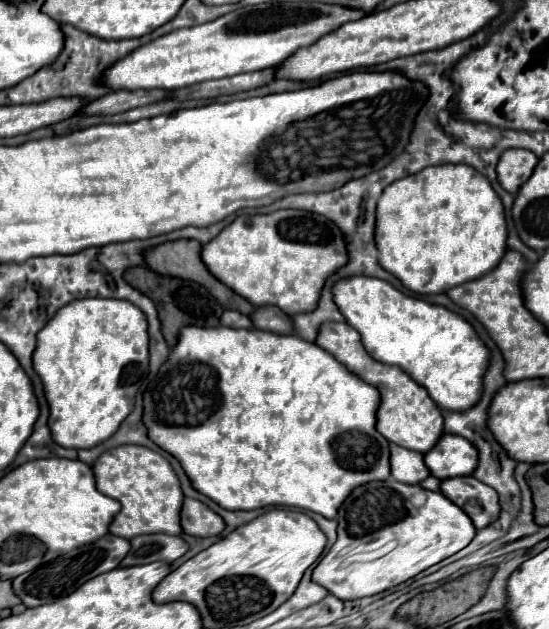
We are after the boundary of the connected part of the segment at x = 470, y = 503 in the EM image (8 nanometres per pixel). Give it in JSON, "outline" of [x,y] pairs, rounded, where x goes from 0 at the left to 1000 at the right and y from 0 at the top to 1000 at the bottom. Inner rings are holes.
{"outline":[[[862,757],[814,760],[803,766],[803,785],[851,814],[865,839],[883,839],[909,820],[909,789],[887,769],[876,769]]]}

